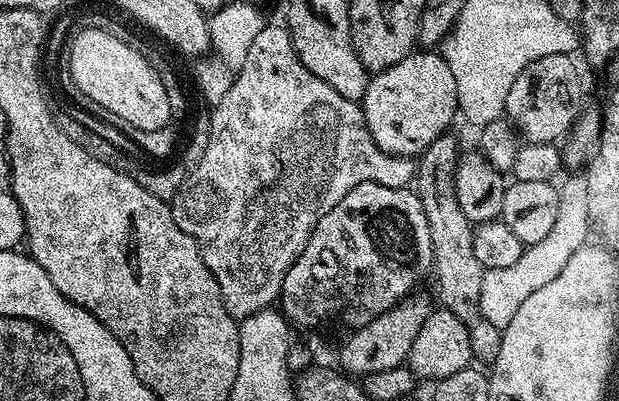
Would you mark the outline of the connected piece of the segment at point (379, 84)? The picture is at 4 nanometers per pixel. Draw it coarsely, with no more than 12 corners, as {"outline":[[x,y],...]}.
{"outline":[[419,48],[371,74],[377,148],[414,159],[452,129],[457,76]]}

